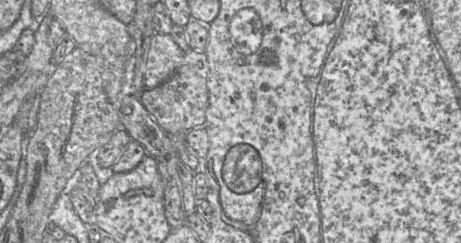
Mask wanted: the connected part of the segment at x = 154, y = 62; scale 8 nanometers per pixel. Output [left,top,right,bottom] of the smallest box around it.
[144,33,184,89]

